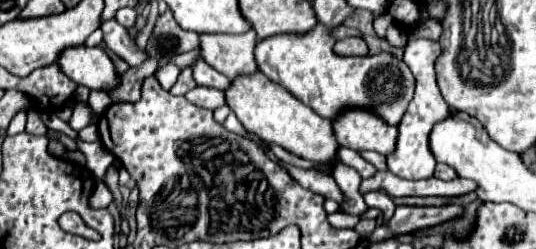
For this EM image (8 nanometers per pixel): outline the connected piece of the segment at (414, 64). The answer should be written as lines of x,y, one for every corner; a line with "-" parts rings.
410,39
406,43
404,49
404,63
412,69
414,77
416,77
416,89
414,89
414,99
410,101
404,119
398,125
398,141
396,141
396,149
386,157
388,169
404,179
428,179
434,175
434,167
436,167
436,159
430,151
428,145
428,135
434,127
434,123
442,121
448,117
450,109
446,105
446,101
440,95
438,83
436,83
436,71
434,71
434,63
436,57
440,55
440,45
438,41
430,41
430,39

